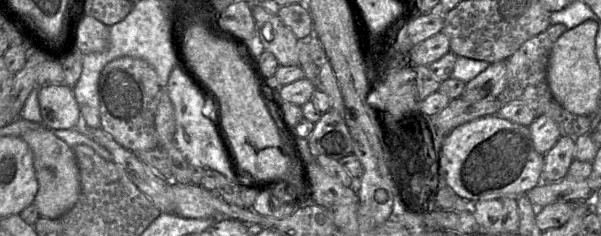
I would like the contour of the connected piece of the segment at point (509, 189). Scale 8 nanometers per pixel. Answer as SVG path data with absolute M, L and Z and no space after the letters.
M498 114L480 117L454 128L433 161L443 184L449 186L458 196L474 202L503 197L517 200L542 182L543 164L544 155L534 149L529 127L501 118Z

